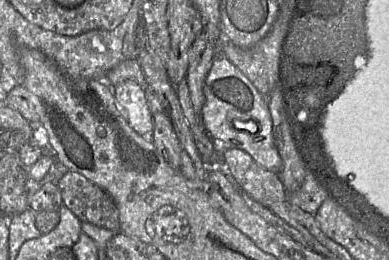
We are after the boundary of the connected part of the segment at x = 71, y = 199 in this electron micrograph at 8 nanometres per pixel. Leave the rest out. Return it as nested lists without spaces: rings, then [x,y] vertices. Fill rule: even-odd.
[[[66,171],[57,182],[63,204],[83,223],[120,232],[118,209],[111,196],[83,175]]]

